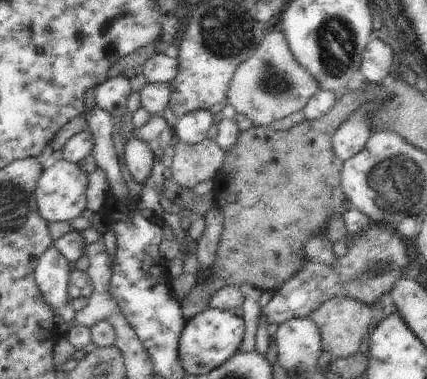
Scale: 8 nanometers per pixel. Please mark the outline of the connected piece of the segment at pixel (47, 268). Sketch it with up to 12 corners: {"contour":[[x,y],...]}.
{"contour":[[55,245],[34,270],[37,286],[54,316],[68,330],[76,315],[68,295],[69,261]]}

